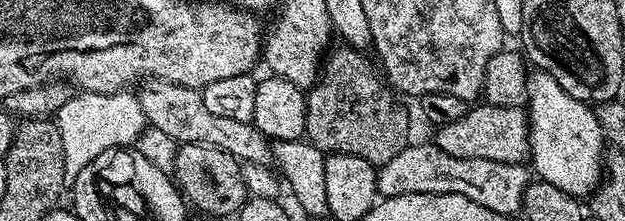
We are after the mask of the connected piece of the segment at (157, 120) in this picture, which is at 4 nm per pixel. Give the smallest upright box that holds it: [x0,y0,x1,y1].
[137,80,274,166]

